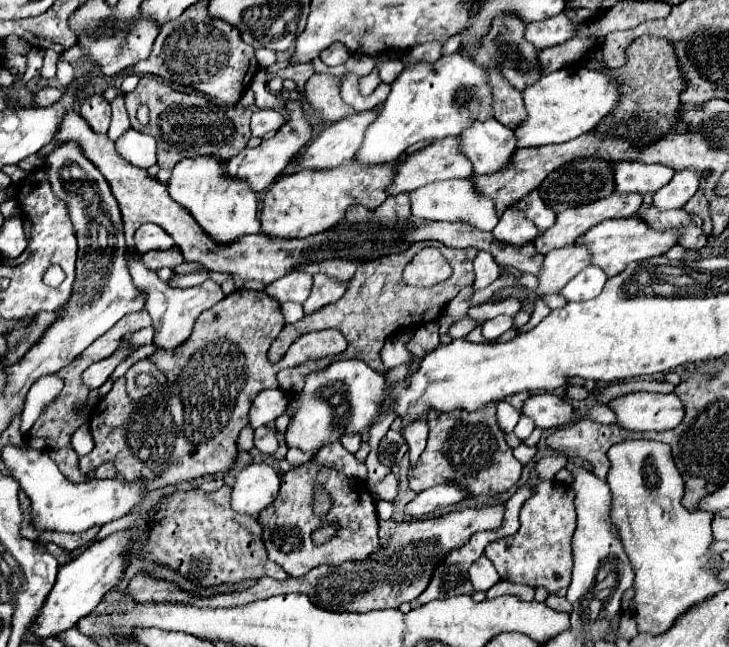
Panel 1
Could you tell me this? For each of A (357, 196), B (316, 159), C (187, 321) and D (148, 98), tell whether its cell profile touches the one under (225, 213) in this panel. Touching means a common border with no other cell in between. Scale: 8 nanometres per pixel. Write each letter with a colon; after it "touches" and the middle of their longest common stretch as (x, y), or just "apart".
A: touches (259, 218)
B: apart
C: apart
D: touches (195, 157)

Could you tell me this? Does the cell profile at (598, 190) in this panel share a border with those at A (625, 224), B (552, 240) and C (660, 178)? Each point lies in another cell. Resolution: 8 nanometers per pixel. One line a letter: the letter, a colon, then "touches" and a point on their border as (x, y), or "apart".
A: apart
B: touches (585, 203)
C: touches (612, 177)

